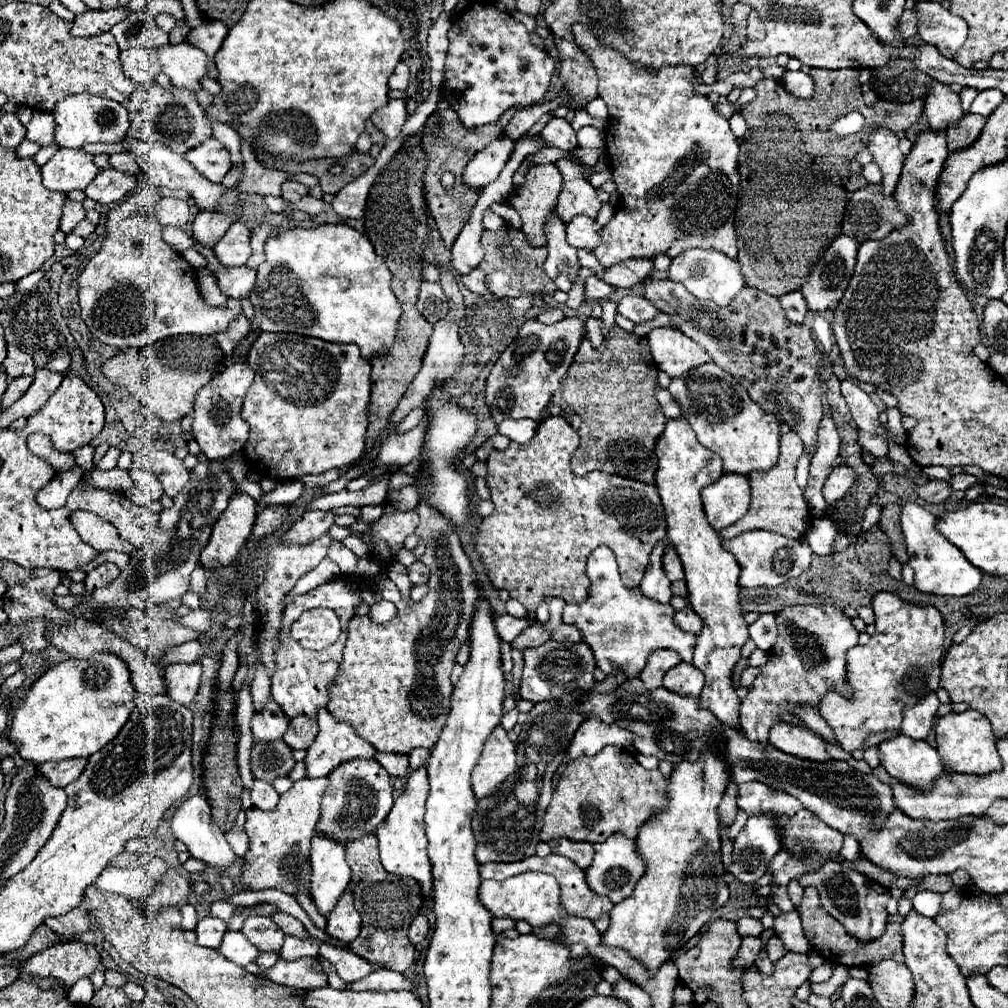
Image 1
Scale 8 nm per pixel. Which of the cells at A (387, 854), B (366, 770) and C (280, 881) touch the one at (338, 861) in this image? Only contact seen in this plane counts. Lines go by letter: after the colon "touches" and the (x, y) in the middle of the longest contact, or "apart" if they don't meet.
A: apart
B: touches (332, 838)
C: touches (310, 862)

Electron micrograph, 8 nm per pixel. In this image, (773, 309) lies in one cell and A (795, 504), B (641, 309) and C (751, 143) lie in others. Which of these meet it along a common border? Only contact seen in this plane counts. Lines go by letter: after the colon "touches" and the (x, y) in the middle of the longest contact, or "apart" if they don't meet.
A: touches (798, 436)
B: touches (651, 302)
C: touches (762, 290)

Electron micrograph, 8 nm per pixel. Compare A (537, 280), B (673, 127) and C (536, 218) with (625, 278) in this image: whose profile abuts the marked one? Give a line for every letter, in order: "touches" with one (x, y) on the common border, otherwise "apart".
A: apart
B: touches (627, 259)
C: apart

